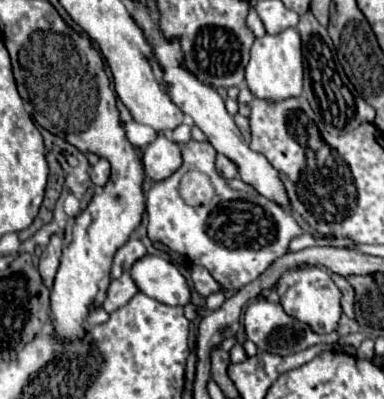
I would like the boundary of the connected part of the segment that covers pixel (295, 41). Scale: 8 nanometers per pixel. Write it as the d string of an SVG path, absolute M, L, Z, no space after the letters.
M285 29L279 35L263 35L251 47L251 59L245 69L245 81L249 91L267 101L283 101L287 97L299 97L304 79L301 37L295 29Z

